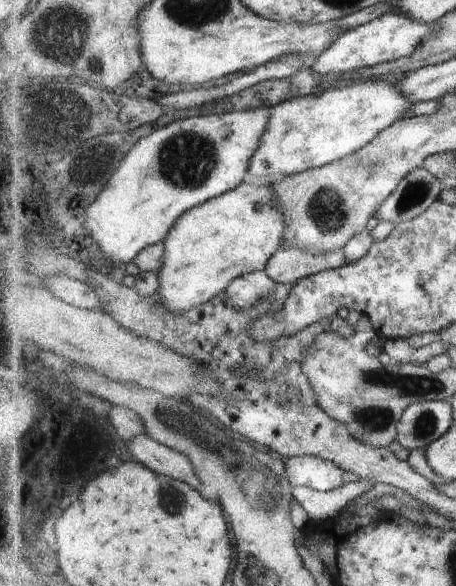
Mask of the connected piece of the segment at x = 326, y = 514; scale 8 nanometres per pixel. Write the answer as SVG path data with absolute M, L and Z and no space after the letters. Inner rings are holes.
M361 479L360 482L345 483L332 491L316 491L309 487L294 487L296 502L306 511L309 518L323 523L337 517L357 496L369 490L375 482Z

